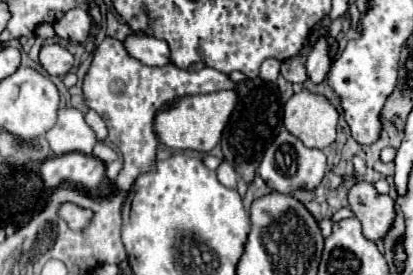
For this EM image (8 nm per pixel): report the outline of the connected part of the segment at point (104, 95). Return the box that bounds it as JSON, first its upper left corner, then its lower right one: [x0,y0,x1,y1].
[82,36,234,190]

